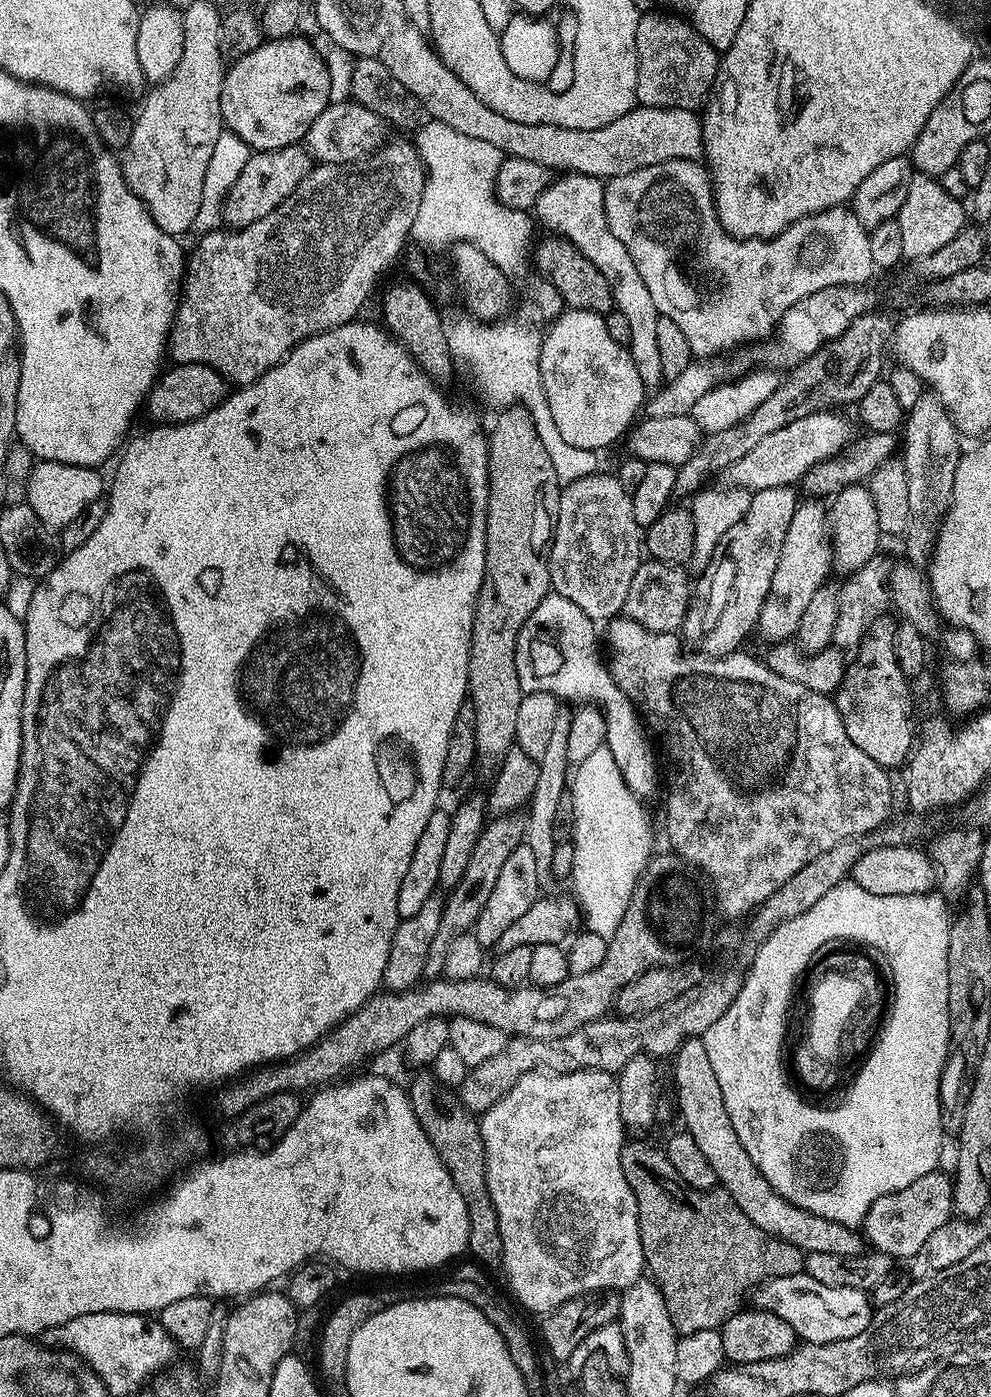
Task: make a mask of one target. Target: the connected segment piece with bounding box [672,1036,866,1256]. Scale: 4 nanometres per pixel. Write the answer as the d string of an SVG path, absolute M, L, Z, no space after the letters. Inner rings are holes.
M699 1036L683 1040L680 1048L674 1053L676 1065L672 1068L672 1080L676 1083L676 1104L680 1107L680 1116L684 1119L683 1131L698 1142L702 1155L710 1161L714 1169L716 1183L738 1202L738 1210L775 1240L785 1240L801 1248L805 1254L842 1254L856 1256L865 1251L866 1241L856 1228L847 1228L833 1220L822 1218L818 1214L810 1214L798 1206L794 1206L786 1198L782 1198L766 1178L754 1166L754 1162L742 1146L730 1116L726 1114L726 1102L722 1102L722 1089L718 1087L718 1078L714 1078L714 1066L710 1066L710 1054L706 1054L706 1046Z

